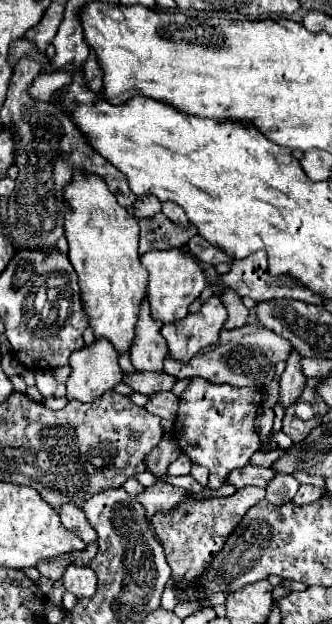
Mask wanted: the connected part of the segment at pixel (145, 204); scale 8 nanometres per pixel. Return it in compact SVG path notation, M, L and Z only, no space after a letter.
M143 196L135 200L133 208L135 208L135 218L147 218L161 210L161 202L155 196Z

